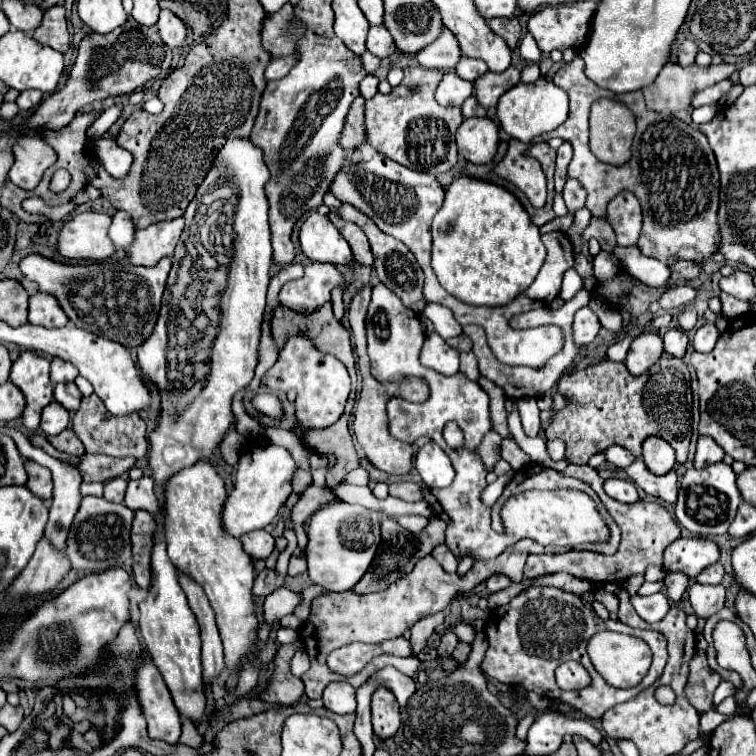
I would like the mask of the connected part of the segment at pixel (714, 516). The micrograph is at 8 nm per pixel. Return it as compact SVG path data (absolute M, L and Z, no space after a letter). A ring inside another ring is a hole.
M714 463L704 469L686 469L678 489L678 503L676 503L676 519L682 527L698 537L714 537L724 535L734 521L736 509L742 503L742 495L736 487L736 473L726 463Z

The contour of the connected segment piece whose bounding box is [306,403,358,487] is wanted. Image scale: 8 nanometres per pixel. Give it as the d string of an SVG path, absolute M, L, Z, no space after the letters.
M352 403L346 407L342 417L334 425L330 425L330 427L326 427L322 431L308 431L306 433L306 443L316 453L320 453L320 455L334 453L338 457L336 465L330 469L330 475L326 477L330 487L340 485L342 477L348 471L358 467L358 455L354 451L354 443L352 443L352 437L350 437L350 431L348 431L350 413L352 413Z

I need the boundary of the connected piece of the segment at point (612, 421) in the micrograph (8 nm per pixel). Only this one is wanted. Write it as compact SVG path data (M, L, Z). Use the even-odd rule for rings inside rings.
M662 357L640 377L630 375L624 363L600 361L564 375L556 389L566 397L566 407L546 427L546 437L566 443L564 457L568 463L588 463L590 455L606 451L614 443L640 457L642 441L650 435L664 437L674 447L676 461L686 461L692 437L692 389L690 373L682 359Z

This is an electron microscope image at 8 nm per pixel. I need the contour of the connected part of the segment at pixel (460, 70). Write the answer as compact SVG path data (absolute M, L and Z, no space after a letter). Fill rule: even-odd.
M462 57L456 65L456 73L466 79L466 81L476 81L480 75L484 75L488 71L488 65L482 59L468 59Z

